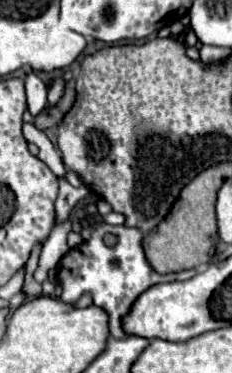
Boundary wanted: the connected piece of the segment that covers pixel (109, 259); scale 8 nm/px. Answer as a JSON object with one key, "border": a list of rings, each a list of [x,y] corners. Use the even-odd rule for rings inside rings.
{"border":[[[101,223],[97,229],[93,229],[89,241],[71,249],[67,255],[63,255],[63,259],[57,265],[57,277],[63,287],[63,301],[75,303],[83,293],[91,293],[93,303],[109,313],[109,329],[111,329],[111,335],[117,339],[123,339],[123,329],[119,327],[119,319],[127,315],[127,307],[131,307],[131,303],[135,303],[135,299],[143,291],[147,291],[147,287],[153,287],[155,283],[165,283],[165,281],[185,281],[197,273],[195,269],[173,273],[173,275],[161,275],[153,271],[143,255],[135,255],[135,251],[143,251],[141,239],[143,239],[143,233],[139,229],[131,229],[123,225],[113,227],[113,225]],[[107,233],[113,233],[117,237],[117,245],[113,247],[105,245],[103,237]]]}

